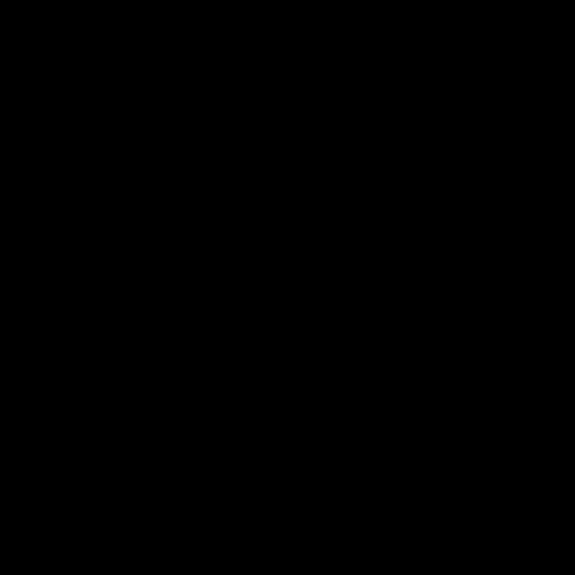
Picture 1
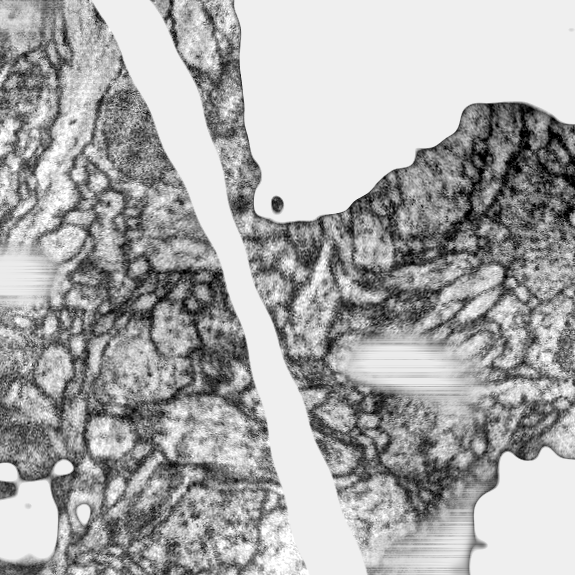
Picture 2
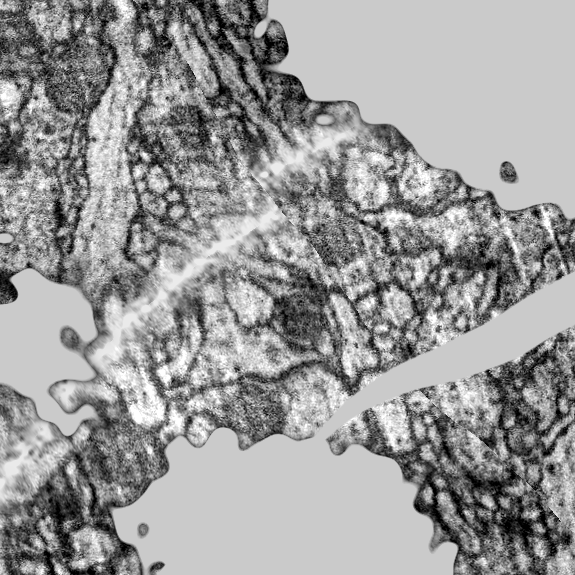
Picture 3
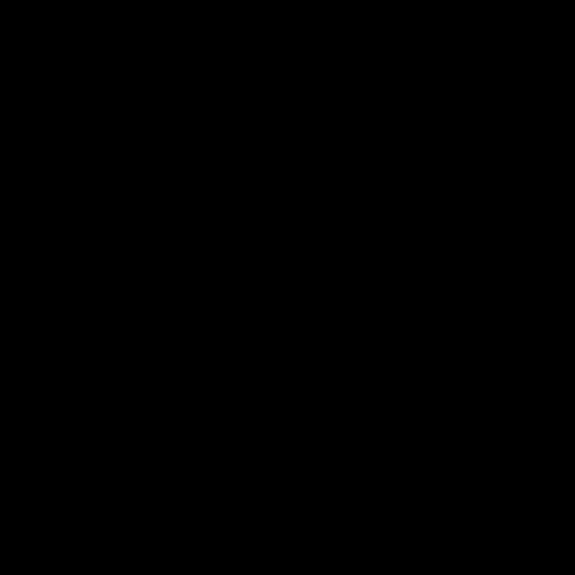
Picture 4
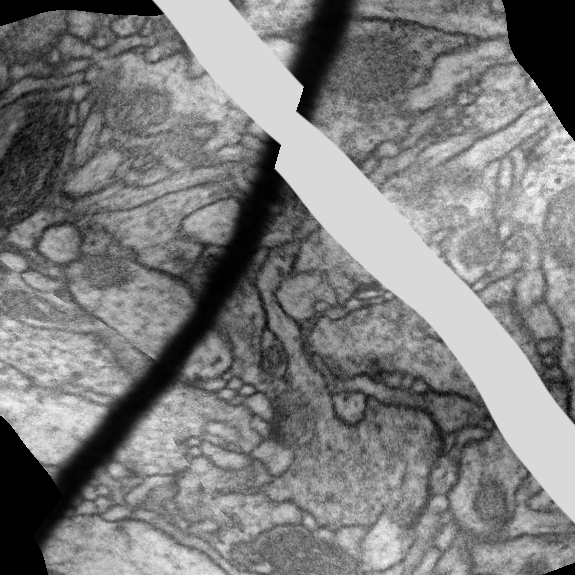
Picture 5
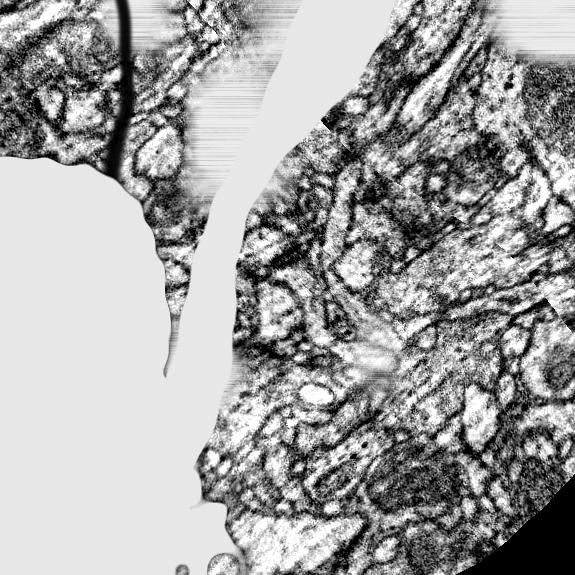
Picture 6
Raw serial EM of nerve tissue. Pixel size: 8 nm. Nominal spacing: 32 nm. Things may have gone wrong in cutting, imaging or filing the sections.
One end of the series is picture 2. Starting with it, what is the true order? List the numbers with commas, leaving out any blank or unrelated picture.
2, 6, 5, 3

